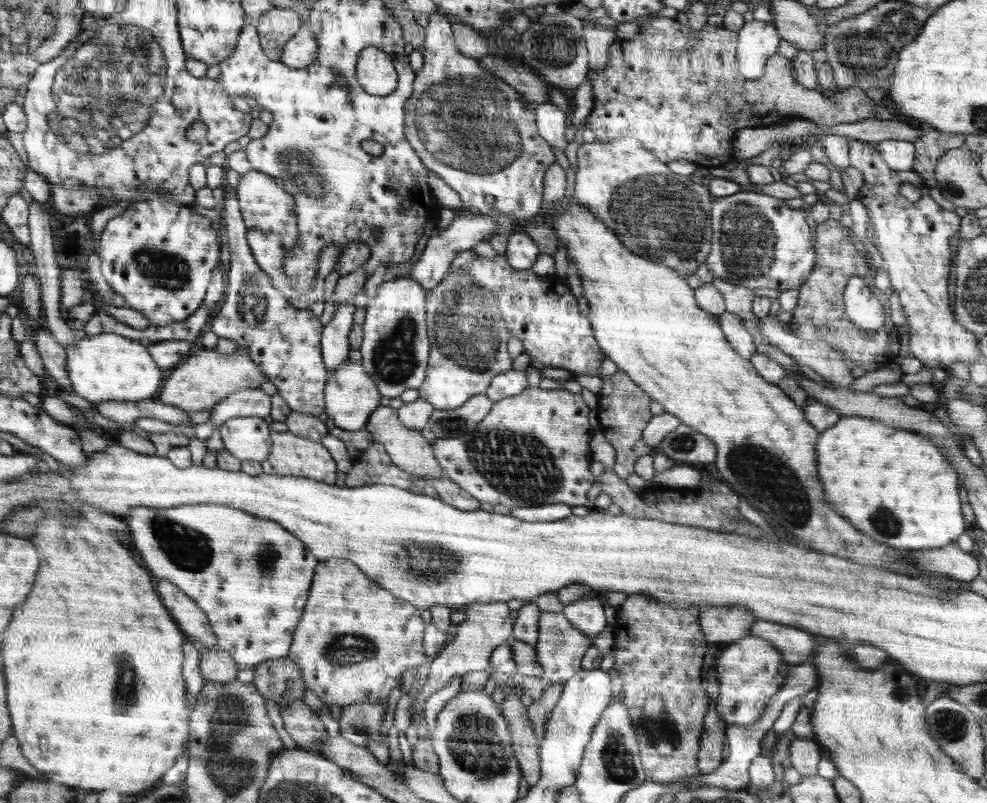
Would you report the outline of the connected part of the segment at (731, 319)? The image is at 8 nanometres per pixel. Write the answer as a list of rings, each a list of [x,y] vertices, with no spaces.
[[[724,311],[718,316],[718,324],[730,347],[744,359],[750,360],[757,353],[752,335],[743,325],[743,320],[734,313]]]

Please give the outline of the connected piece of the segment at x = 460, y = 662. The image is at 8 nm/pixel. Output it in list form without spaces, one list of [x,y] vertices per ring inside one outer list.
[[[498,601],[492,603],[469,603],[461,609],[465,619],[457,624],[456,634],[448,639],[439,650],[439,653],[430,660],[430,674],[426,679],[426,684],[417,697],[412,700],[410,712],[410,725],[420,726],[420,721],[424,721],[425,703],[429,696],[444,689],[454,676],[465,675],[476,671],[490,672],[490,657],[493,650],[500,644],[512,639],[514,619],[510,617],[510,608],[505,602]]]

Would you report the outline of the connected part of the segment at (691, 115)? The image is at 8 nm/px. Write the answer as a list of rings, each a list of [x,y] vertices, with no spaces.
[[[656,18],[646,22],[641,28],[639,33],[636,33],[632,39],[616,39],[608,48],[608,58],[606,66],[599,71],[590,70],[587,79],[590,81],[592,87],[593,96],[593,109],[587,116],[587,123],[593,130],[596,138],[600,142],[608,142],[620,137],[632,136],[642,143],[644,148],[647,148],[652,154],[658,157],[663,163],[672,162],[675,160],[689,160],[696,163],[698,167],[724,167],[728,162],[736,160],[733,154],[733,142],[736,133],[743,128],[752,128],[756,126],[769,126],[781,123],[784,120],[795,120],[800,118],[801,120],[812,121],[817,125],[826,125],[833,127],[842,123],[853,123],[863,121],[866,119],[878,119],[875,117],[873,105],[860,88],[848,87],[844,91],[836,91],[835,94],[827,94],[825,92],[818,92],[815,89],[804,88],[794,78],[793,61],[785,56],[778,54],[777,52],[770,56],[765,68],[765,73],[757,79],[750,80],[744,78],[739,71],[738,59],[736,58],[736,49],[738,42],[738,32],[730,31],[726,27],[714,28],[708,23],[705,27],[701,28],[698,36],[698,43],[689,47],[689,40],[691,40],[691,30],[686,24],[680,23],[677,19],[672,18]]]

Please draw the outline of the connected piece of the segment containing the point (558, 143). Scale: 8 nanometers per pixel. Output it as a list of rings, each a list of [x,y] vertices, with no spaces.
[[[552,102],[540,103],[537,106],[537,123],[542,138],[564,151],[569,143],[564,138],[566,113]]]

